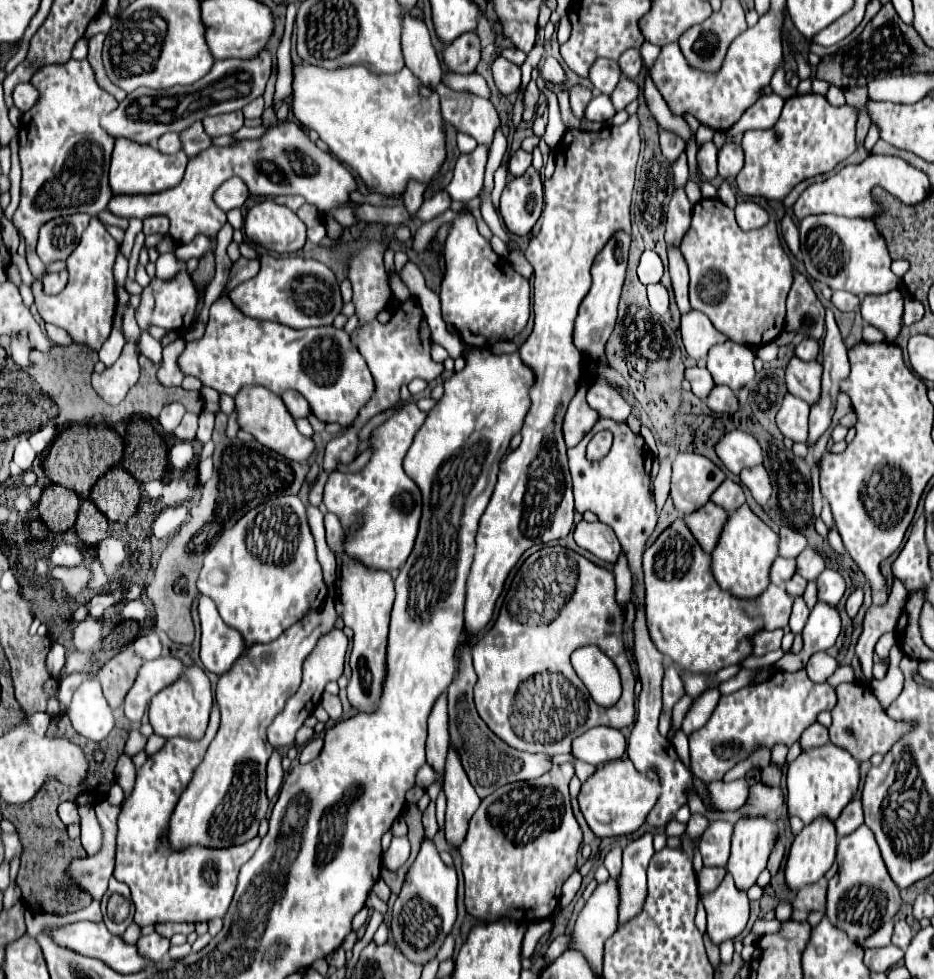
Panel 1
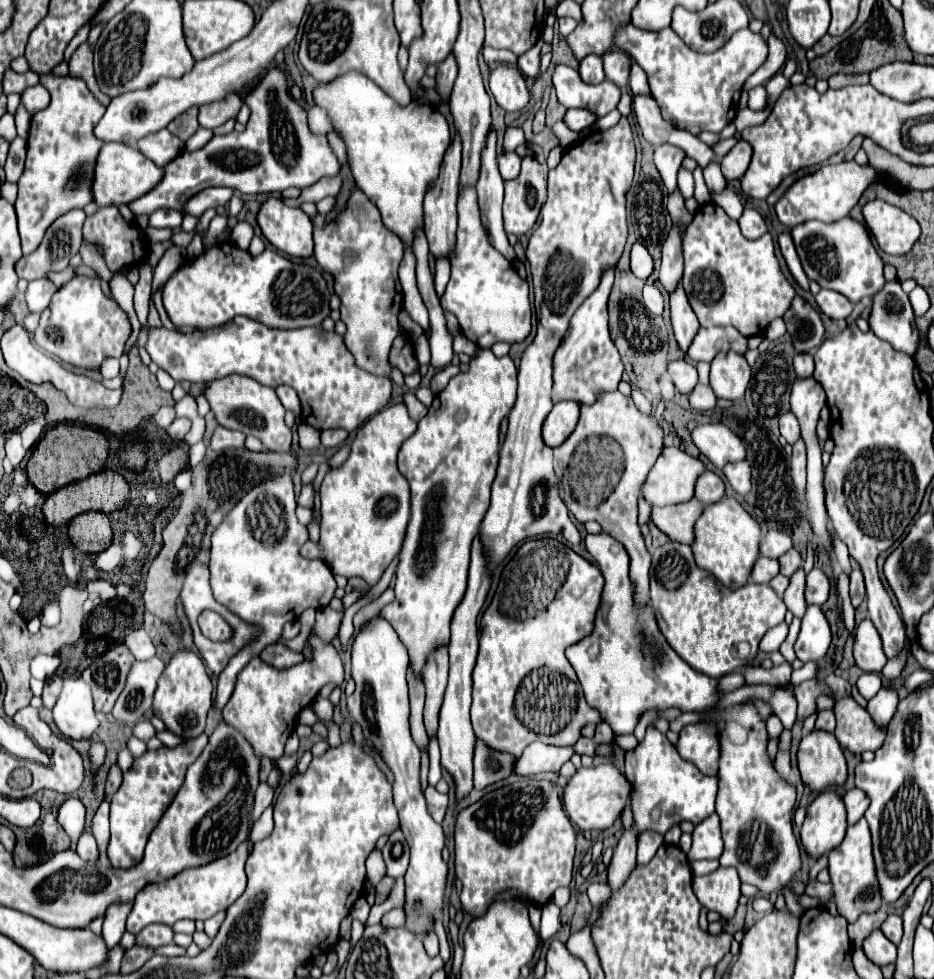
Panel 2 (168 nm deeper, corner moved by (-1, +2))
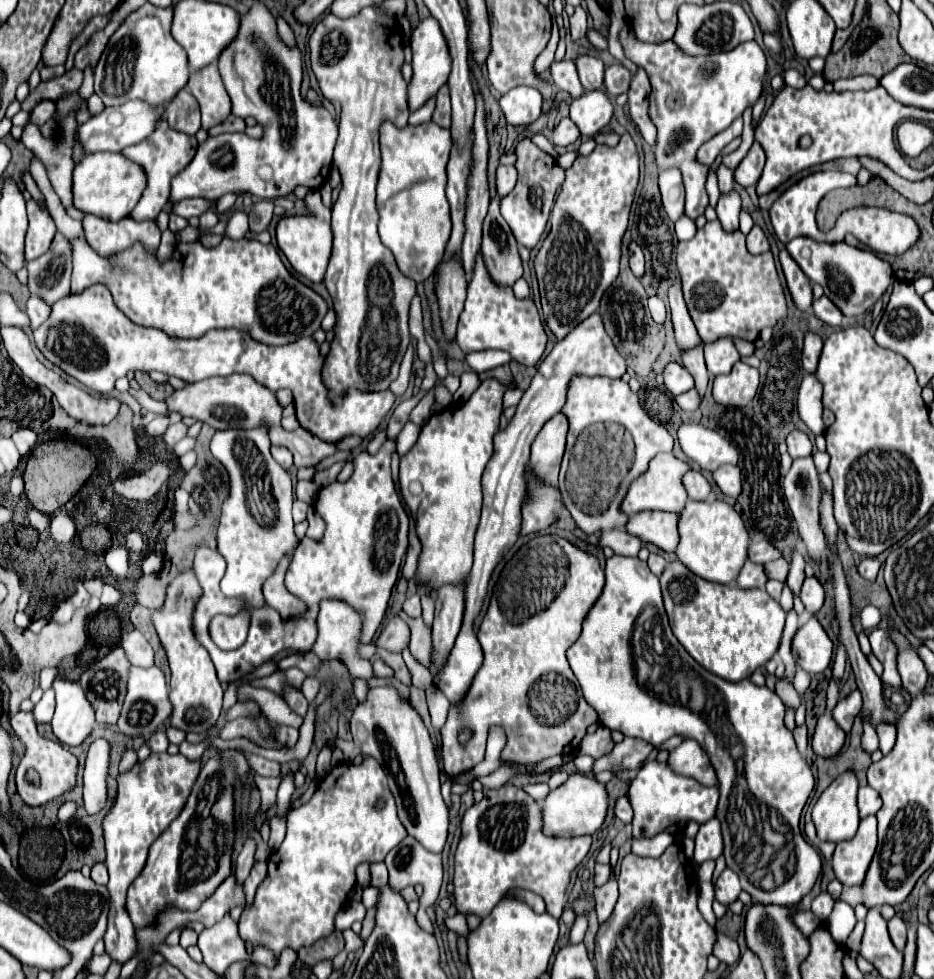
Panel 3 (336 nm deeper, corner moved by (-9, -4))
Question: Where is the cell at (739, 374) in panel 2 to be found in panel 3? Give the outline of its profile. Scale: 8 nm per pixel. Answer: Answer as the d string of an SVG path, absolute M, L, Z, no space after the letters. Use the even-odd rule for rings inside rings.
M738 361L728 375L718 375L714 379L714 399L720 405L730 405L730 407L746 407L760 385L760 375L758 369Z

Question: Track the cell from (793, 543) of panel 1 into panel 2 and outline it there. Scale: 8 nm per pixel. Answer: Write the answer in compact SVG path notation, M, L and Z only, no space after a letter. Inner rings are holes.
M768 531L760 541L760 553L766 557L780 557L792 549L792 537L782 531Z

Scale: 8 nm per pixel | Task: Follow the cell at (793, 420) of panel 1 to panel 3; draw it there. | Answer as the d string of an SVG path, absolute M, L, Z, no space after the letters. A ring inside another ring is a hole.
M792 431L786 437L786 445L788 445L788 455L792 459L800 459L800 457L808 457L812 453L812 443L808 439L806 433L802 431Z

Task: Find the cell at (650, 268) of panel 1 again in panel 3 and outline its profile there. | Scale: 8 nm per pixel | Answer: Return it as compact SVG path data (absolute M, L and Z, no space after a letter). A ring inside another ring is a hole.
M630 241L628 251L630 251L630 269L632 269L632 273L636 277L642 277L644 275L644 253L642 253L640 245Z

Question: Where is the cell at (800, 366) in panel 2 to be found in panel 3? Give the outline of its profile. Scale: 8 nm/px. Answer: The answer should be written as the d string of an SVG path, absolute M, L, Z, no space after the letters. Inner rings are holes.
M804 375L804 381L798 389L798 413L804 425L814 433L822 435L824 433L824 423L822 423L822 385L814 375Z

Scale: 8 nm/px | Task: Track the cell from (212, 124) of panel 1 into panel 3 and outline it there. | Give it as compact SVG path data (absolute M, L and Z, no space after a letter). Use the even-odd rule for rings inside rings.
M216 63L200 69L198 73L192 73L186 87L200 105L204 129L222 123L230 115L230 97L224 89Z

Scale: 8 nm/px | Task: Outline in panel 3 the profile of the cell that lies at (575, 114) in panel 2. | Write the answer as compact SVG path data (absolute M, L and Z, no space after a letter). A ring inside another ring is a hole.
M568 117L562 119L562 121L554 127L554 131L552 131L552 143L554 143L554 145L566 147L566 145L574 143L576 139L580 139L580 133L578 133L576 125L574 125Z

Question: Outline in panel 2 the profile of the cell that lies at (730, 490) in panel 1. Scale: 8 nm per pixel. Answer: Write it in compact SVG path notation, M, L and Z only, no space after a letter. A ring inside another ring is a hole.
M706 471L698 477L698 483L696 483L696 495L694 495L702 505L708 505L708 503L716 503L720 501L722 497L726 497L726 485L724 481L712 473L712 471Z

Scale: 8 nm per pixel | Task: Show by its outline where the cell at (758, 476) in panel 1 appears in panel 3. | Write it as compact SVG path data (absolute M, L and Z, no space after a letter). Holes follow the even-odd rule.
M720 465L720 469L716 469L712 473L712 479L724 495L728 495L728 497L738 497L740 495L742 475L740 475L740 469L736 465Z

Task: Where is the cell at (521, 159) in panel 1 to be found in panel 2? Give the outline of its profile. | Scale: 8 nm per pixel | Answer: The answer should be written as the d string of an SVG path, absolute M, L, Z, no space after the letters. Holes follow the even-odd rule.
M504 153L498 159L498 167L504 179L514 179L520 173L520 155L518 153Z

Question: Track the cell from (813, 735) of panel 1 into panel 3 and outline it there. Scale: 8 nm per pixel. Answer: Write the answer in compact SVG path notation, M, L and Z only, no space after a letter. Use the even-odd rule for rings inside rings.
M856 689L856 691L852 691L846 697L842 697L836 703L836 707L832 711L832 717L848 733L850 727L852 727L852 723L854 723L854 719L856 719L856 715L860 713L860 709L862 709L862 697L860 697L860 691Z

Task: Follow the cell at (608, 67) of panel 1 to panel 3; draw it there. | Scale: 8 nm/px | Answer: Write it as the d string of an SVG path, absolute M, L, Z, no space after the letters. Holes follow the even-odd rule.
M578 55L576 57L576 71L580 83L586 91L600 89L604 85L604 63L592 55Z

